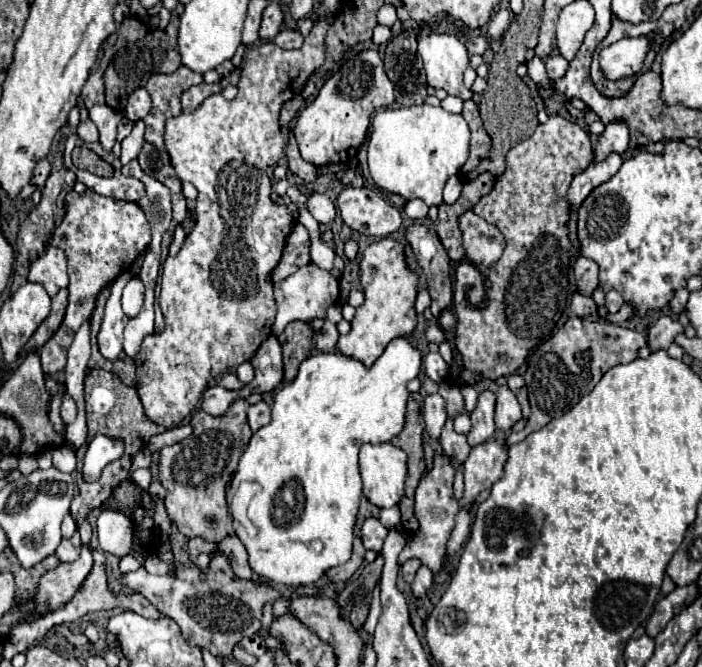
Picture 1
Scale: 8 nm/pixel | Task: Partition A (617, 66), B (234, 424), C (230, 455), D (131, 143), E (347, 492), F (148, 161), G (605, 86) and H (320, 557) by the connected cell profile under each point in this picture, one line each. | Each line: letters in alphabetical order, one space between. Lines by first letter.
A
B C
D
E H
F
G

